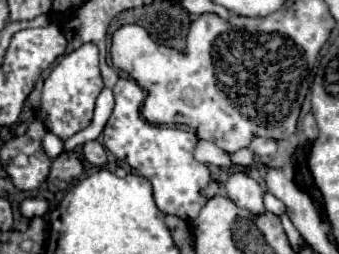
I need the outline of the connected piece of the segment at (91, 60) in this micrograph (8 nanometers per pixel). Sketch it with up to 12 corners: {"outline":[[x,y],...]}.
{"outline":[[85,43],[45,79],[41,117],[61,139],[89,127],[103,89]]}

